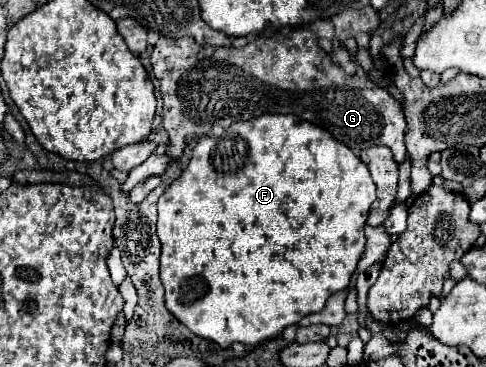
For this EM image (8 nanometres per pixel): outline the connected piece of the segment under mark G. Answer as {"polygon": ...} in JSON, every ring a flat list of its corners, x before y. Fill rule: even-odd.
{"polygon":[[285,28,275,32,273,36,263,36,261,42,251,42,245,48,215,48,215,46,199,46,193,38,159,38,153,52,151,52,151,66,153,74,159,80,159,90,163,96,163,128,167,130,169,142,169,156,181,156,183,138,187,136,197,138,203,136,211,124,217,126,231,126,237,120,249,120,249,116,263,116,269,112,277,114,293,114,301,120,317,124,325,128,333,138,349,146,353,152,369,148,369,146,387,146,391,148,395,162,403,162,407,158,405,148,405,116,401,104,383,88,375,86,367,78,349,76,339,68,327,52,319,46,317,36,309,28]]}

